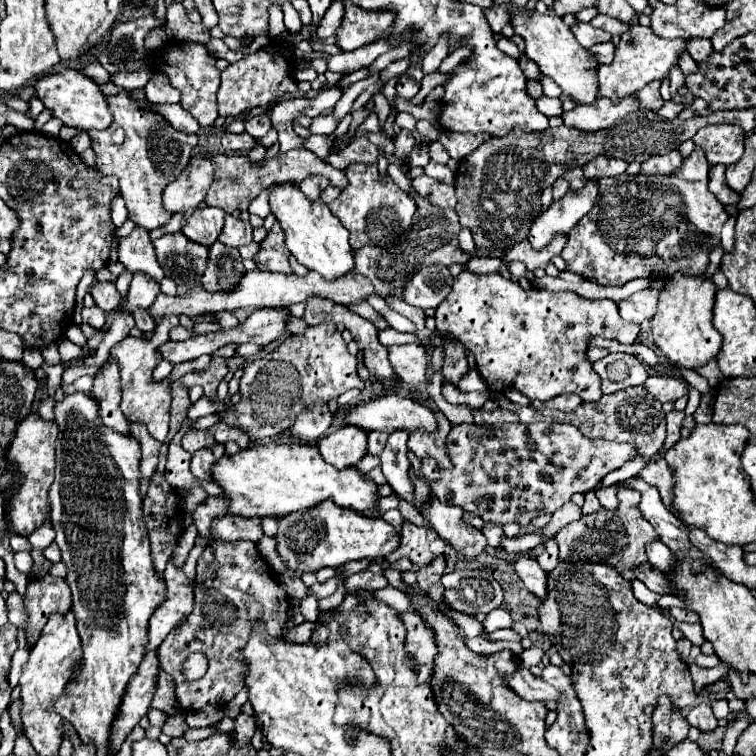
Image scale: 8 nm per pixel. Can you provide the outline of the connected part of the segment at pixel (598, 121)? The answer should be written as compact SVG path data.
M634 95L624 97L618 105L610 103L610 99L596 99L592 105L578 105L572 111L562 113L564 125L578 129L578 131L598 131L610 127L616 119L626 117L632 111L638 111L640 103L636 101Z

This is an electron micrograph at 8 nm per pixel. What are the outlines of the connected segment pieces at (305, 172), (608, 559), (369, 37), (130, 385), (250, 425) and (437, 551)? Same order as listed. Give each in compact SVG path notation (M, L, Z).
M292 149L288 153L278 153L272 159L262 159L258 163L252 163L246 155L208 155L210 161L214 161L216 169L214 169L214 181L206 193L204 203L210 207L220 207L226 213L234 213L234 211L246 211L250 201L256 199L260 195L260 191L268 189L272 183L282 183L282 181L290 181L300 185L300 181L304 181L308 175L312 173L320 173L324 177L330 179L330 185L336 187L346 187L348 179L344 175L344 171L334 169L332 165L324 165L322 161L318 161L318 157L308 151L308 149Z
M628 483L618 485L618 507L616 511L600 509L592 515L580 517L578 521L566 525L556 533L556 541L560 547L560 559L572 559L572 561L596 561L596 563L608 563L616 565L618 573L624 575L628 581L634 581L634 569L648 561L646 557L646 545L656 541L656 531L644 517L640 517L640 493L632 489Z
M344 1L344 21L336 31L336 43L342 47L342 51L364 47L384 35L384 31L392 27L394 17L396 13L388 13L388 9L384 9L384 13L372 13L352 5L352 1Z
M162 317L156 325L156 331L150 339L134 339L134 337L124 337L120 343L116 343L110 349L110 355L118 361L120 367L120 383L122 383L122 411L124 417L132 423L144 423L148 427L148 433L158 439L164 441L168 435L168 411L170 411L170 387L168 381L162 383L154 383L152 381L152 369L162 361L160 355L156 353L156 347L160 347L160 343L168 341L168 333L172 327L178 325L178 317Z
M322 323L318 327L308 327L302 335L290 335L264 359L246 363L240 379L240 403L218 415L224 423L246 431L250 439L276 437L294 425L294 419L306 405L328 403L354 387L364 389L364 381L356 373L356 357L348 353L346 341L336 327L332 323Z
M404 519L400 545L386 559L394 563L400 557L410 557L416 567L422 567L422 565L428 565L432 559L440 557L444 553L444 547L446 547L446 541L442 541L430 525L416 525Z

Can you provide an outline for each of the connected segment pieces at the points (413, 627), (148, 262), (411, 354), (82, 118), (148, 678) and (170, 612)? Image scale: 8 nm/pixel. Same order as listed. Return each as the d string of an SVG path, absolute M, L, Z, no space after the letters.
M400 613L408 637L406 637L406 651L414 657L418 663L418 681L426 683L432 677L432 665L436 659L436 637L428 625L424 625L424 619L418 617L418 613Z
M134 227L134 231L128 237L122 237L118 247L118 255L120 255L120 263L130 269L130 273L146 273L152 279L160 281L164 277L164 271L160 269L158 261L156 261L156 253L154 247L150 243L148 231Z
M418 343L392 345L388 347L388 359L392 369L398 373L398 377L404 379L410 387L420 389L426 385L428 357L422 345Z
M74 69L50 73L42 79L38 79L34 89L36 89L36 97L44 103L44 107L52 111L52 117L60 119L64 125L80 127L80 129L88 131L88 129L106 129L112 123L108 103L106 103L104 95L100 93L98 83L94 83L92 79L84 77L82 73L78 73Z
M146 651L136 677L128 683L128 693L124 693L120 717L116 717L116 725L112 725L112 749L120 751L120 745L126 741L136 723L148 713L148 705L154 695L156 673L160 669L160 661L156 651Z
M172 563L166 565L164 583L166 583L168 595L164 603L150 617L146 649L158 649L164 637L172 629L180 627L184 619L192 613L192 607L194 607L194 585L188 585L184 573L176 569Z

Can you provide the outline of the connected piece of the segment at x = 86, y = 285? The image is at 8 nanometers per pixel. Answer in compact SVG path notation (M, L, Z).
M87 270L83 277L81 278L78 286L77 286L77 293L76 293L76 302L77 307L80 309L84 308L84 297L89 292L90 287L92 286L93 282L95 281L95 272L93 270Z

